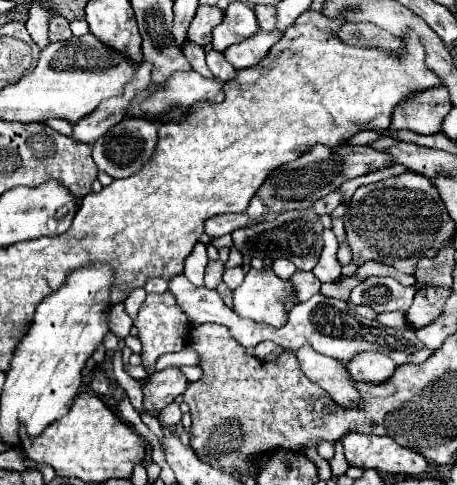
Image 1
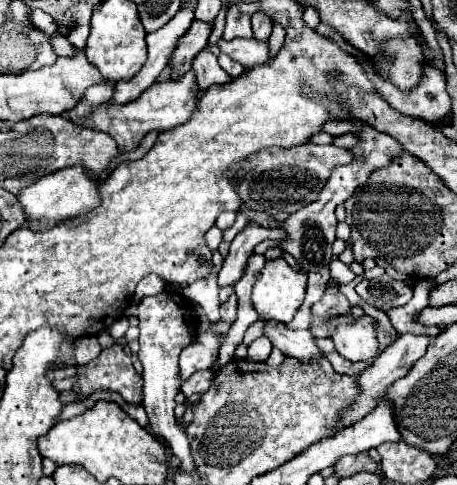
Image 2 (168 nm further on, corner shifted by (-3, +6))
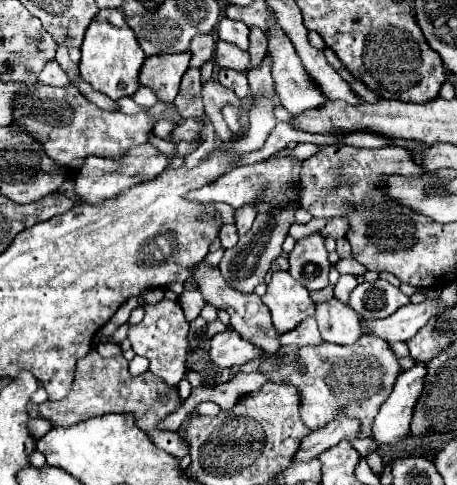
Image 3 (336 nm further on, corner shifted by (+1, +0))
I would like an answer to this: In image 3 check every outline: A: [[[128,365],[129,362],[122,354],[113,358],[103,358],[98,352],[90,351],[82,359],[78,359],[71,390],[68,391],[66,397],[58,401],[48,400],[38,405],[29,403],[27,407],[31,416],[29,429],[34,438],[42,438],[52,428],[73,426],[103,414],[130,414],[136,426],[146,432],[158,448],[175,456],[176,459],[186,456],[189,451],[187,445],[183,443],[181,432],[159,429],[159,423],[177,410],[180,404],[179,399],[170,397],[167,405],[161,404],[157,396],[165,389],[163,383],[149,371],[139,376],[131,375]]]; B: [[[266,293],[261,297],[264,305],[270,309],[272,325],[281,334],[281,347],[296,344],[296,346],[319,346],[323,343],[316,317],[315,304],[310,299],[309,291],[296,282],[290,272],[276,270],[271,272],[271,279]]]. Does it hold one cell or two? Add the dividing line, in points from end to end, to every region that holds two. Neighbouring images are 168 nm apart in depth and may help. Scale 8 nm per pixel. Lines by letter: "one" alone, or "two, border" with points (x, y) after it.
A: two, border (31, 417), (46, 417), (55, 426)
B: two, border (314, 315), (311, 314), (304, 317), (294, 327), (281, 334)

